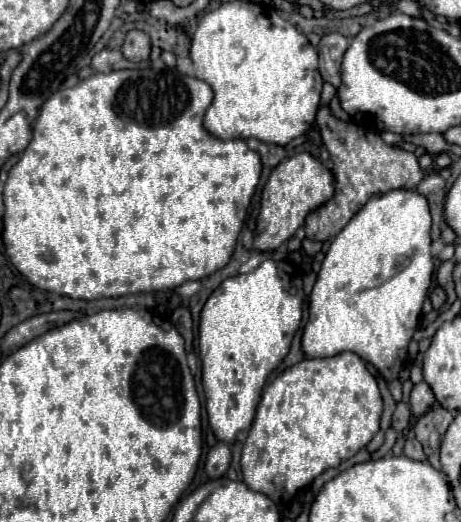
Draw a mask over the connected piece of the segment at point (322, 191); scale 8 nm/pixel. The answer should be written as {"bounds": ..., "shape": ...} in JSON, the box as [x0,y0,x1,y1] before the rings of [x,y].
{"bounds":[255,153,335,251],"shape":[[[297,153],[285,161],[281,161],[269,175],[269,181],[263,187],[261,195],[261,211],[257,219],[257,237],[255,249],[259,251],[275,251],[281,243],[295,235],[295,231],[305,223],[305,217],[325,205],[335,193],[333,173],[321,163],[319,157],[311,153]]]}

